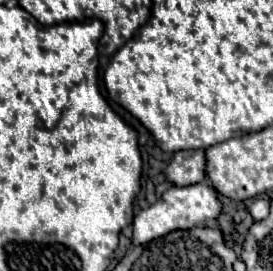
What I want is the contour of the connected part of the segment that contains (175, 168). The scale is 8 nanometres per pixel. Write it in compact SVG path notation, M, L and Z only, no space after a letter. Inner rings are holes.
M204 150L176 152L164 170L164 176L174 186L190 186L206 182L204 174Z

